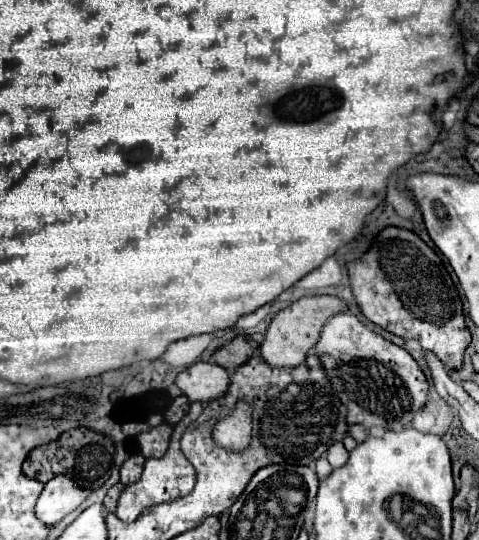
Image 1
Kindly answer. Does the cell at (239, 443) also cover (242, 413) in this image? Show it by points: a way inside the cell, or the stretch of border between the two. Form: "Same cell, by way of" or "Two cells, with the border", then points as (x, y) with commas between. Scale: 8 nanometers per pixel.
Same cell, by way of (239, 428)

